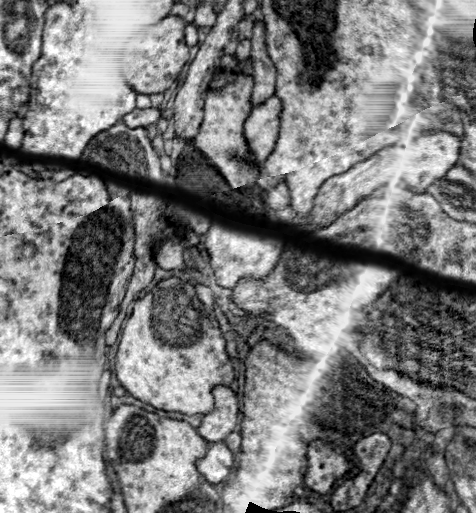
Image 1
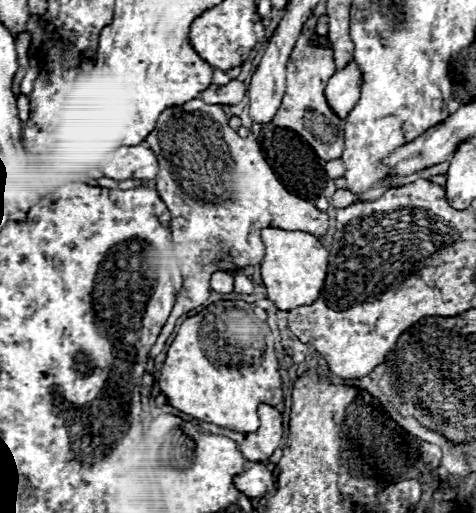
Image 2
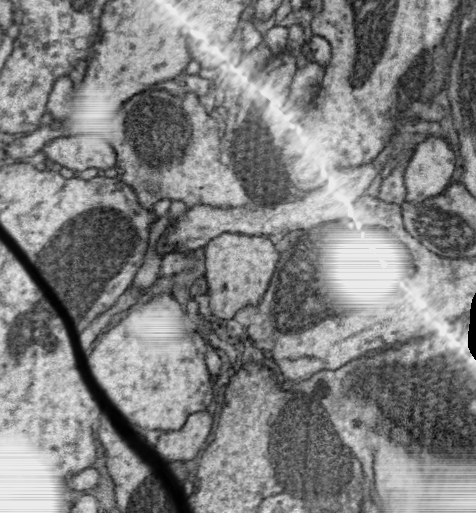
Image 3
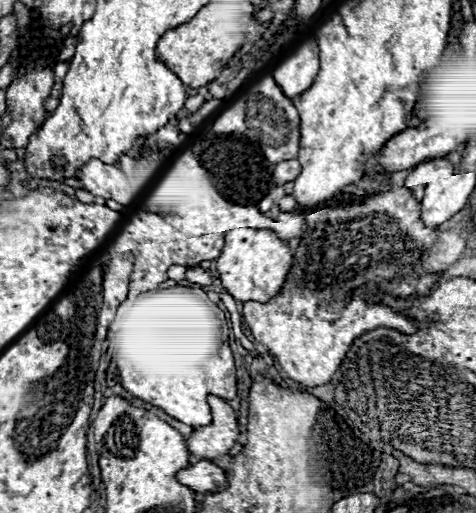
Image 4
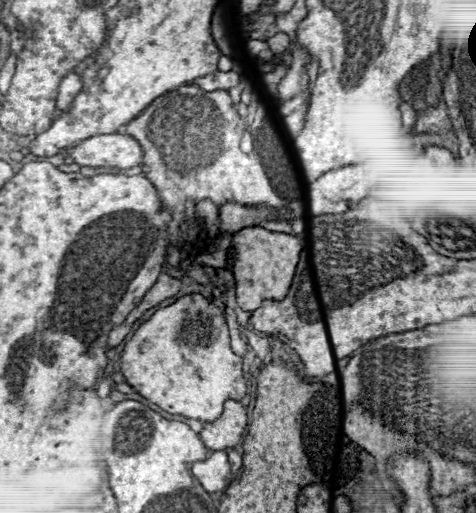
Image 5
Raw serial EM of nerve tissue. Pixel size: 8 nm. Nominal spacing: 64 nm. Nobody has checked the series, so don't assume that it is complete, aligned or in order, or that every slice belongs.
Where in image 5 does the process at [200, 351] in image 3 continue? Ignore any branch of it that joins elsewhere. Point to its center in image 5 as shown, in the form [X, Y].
[193, 375]

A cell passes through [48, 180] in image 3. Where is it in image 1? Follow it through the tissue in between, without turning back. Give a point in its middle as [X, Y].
[49, 281]

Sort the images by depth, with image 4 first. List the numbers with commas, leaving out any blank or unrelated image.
4, 2, 1, 5, 3

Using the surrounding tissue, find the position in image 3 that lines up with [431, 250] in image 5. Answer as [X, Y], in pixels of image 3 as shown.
[423, 250]

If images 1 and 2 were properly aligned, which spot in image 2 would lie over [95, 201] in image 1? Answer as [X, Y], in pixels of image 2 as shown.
[152, 215]

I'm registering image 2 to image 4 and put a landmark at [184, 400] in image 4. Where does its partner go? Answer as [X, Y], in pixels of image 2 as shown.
[235, 413]

